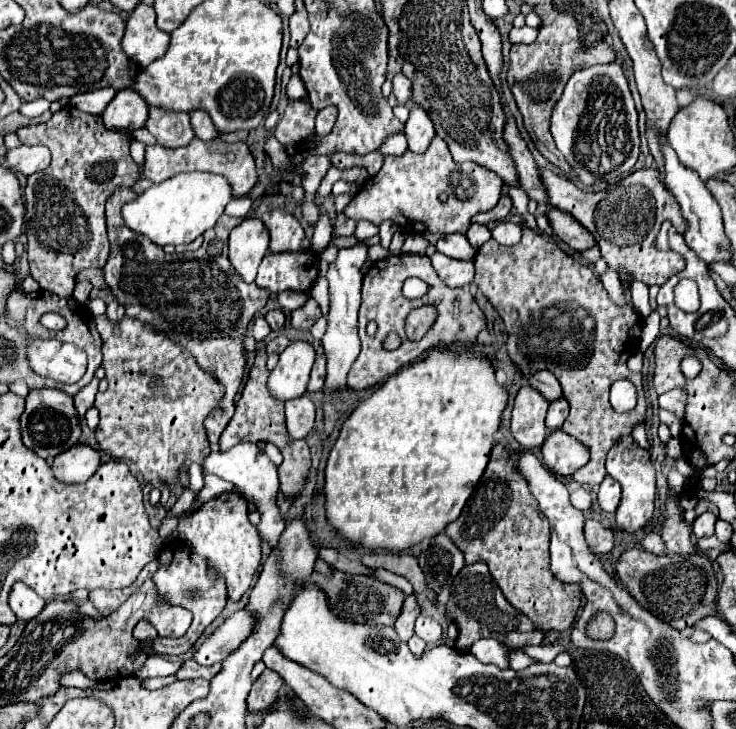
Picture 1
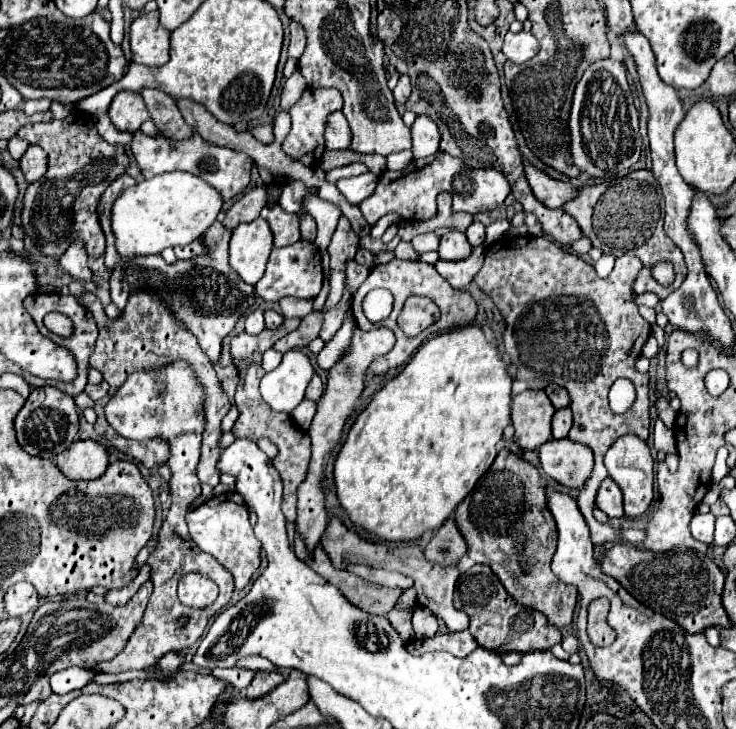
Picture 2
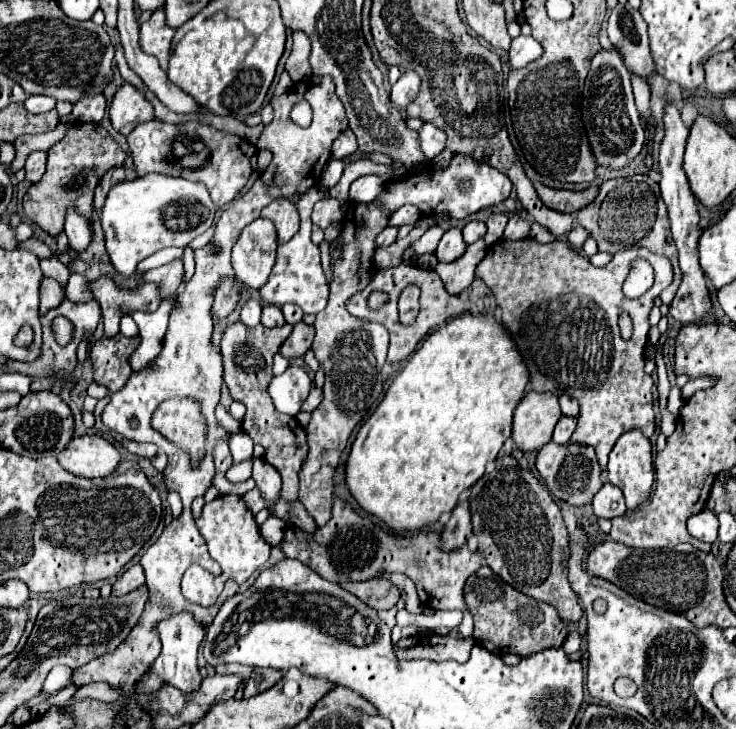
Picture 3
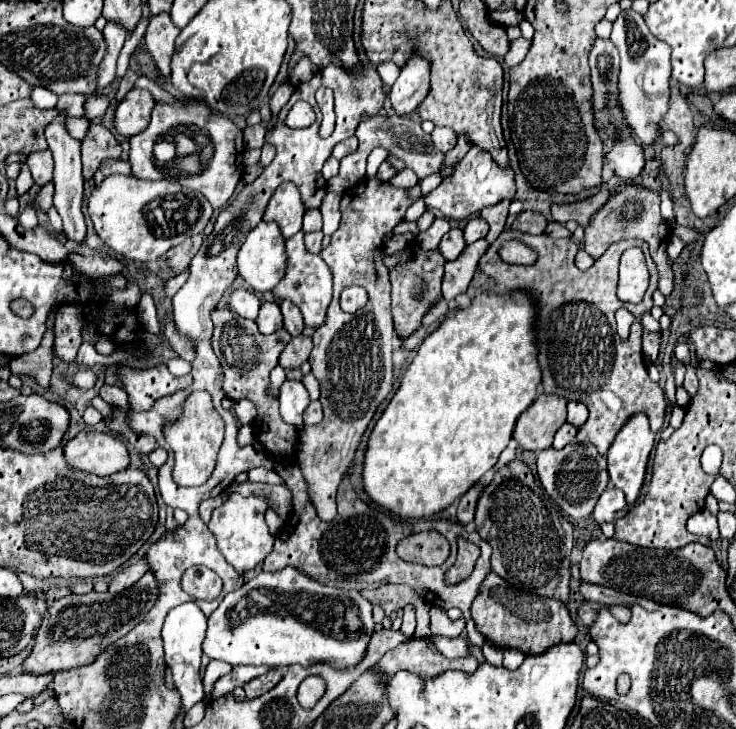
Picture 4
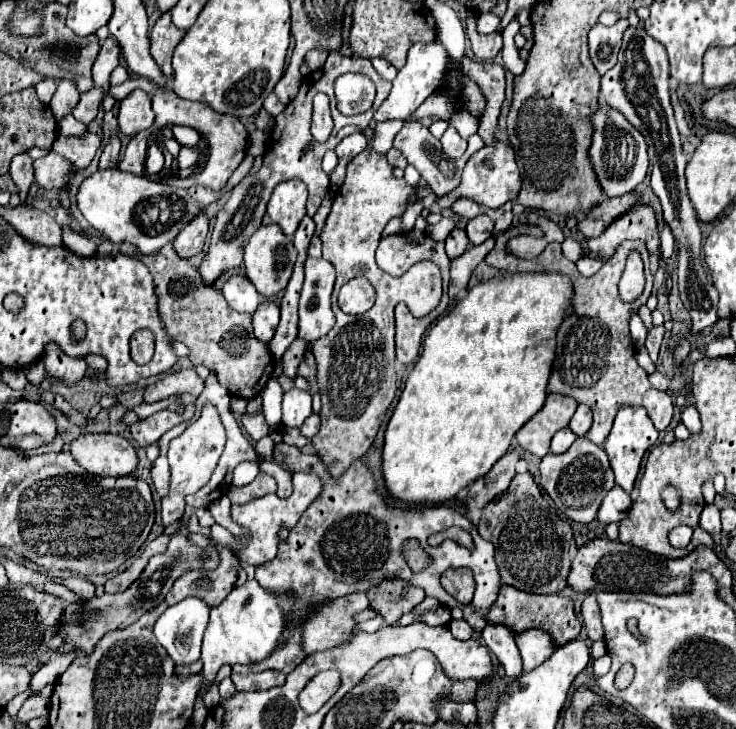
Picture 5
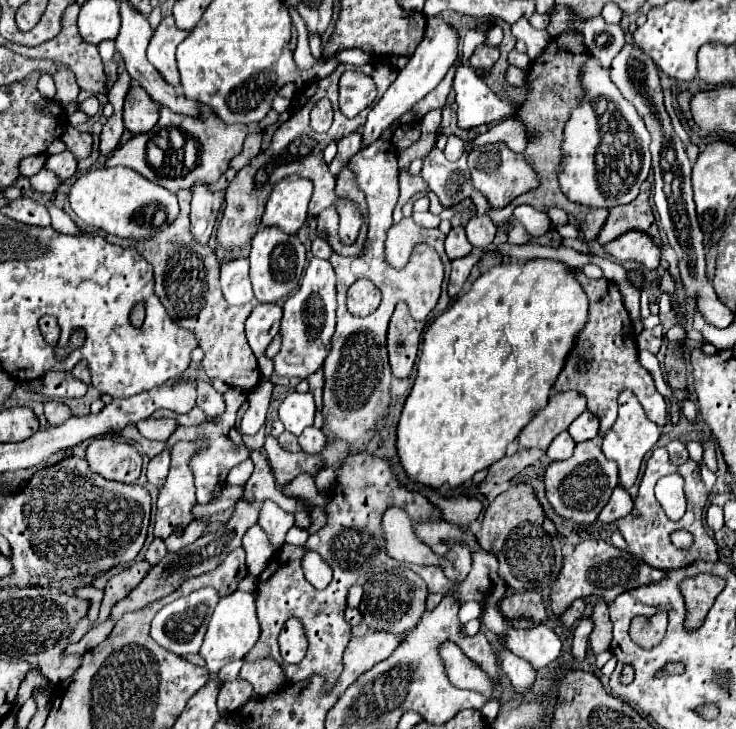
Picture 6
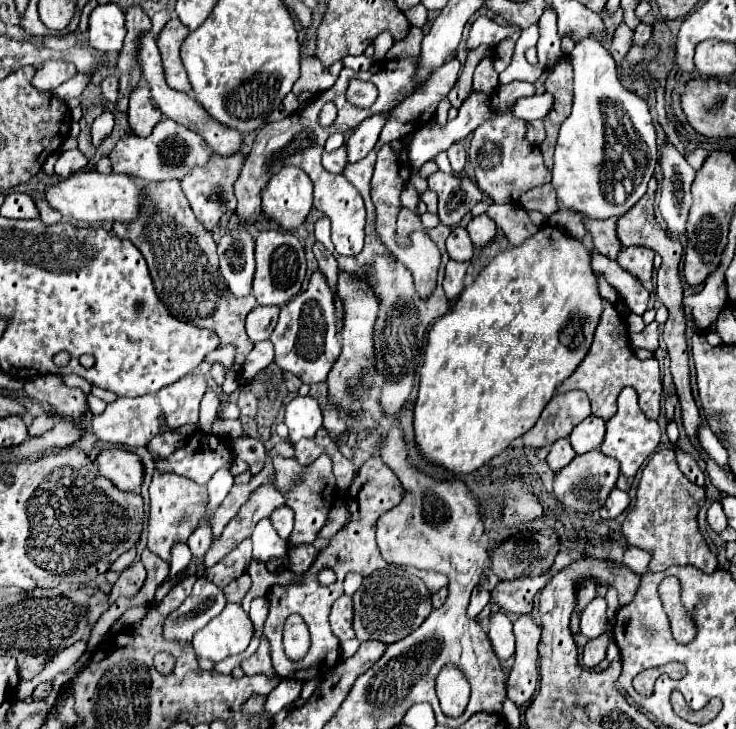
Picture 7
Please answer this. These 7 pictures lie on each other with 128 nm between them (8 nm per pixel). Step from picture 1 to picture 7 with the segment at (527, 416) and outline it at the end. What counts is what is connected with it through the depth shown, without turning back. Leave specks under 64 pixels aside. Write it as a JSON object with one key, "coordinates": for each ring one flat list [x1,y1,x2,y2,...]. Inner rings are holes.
{"coordinates":[[570,390,566,394,556,394,546,404,540,420,522,436,522,442,530,448,550,446,556,440,566,438,572,428,590,414,590,400,586,392]]}

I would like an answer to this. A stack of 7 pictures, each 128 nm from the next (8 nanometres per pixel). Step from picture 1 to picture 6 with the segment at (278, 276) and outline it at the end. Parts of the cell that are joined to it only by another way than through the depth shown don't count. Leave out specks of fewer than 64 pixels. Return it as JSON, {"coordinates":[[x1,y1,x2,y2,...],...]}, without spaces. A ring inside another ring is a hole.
{"coordinates":[[312,258,304,270,302,284,294,296,290,296,284,304,284,318,280,326,282,334,282,350,274,356,274,372,280,378,300,376,306,378,308,374,316,372,324,358,328,356,328,344,336,326,336,276,334,268,328,260]]}

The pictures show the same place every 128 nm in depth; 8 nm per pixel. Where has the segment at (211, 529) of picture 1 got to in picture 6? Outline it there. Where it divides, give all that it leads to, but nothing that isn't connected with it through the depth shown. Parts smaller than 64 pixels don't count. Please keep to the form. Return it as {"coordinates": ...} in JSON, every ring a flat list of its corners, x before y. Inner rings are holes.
{"coordinates":[[324,468,324,470,320,470,320,472,314,476,314,482,316,482,316,488,318,488,320,492,326,492,326,490,334,484,332,468],[264,500,260,508,260,518,258,526,268,534,268,540,274,548,280,548,284,544,286,532,294,526,294,514,284,512,278,504,272,500]]}

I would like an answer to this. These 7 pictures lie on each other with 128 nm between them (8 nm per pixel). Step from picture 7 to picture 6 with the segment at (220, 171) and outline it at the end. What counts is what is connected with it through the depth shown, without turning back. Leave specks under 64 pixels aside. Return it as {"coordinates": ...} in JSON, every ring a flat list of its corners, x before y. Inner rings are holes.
{"coordinates":[[254,132,254,134,248,134,246,136,246,142,244,142,244,148,240,152,240,156,236,156,230,164,230,168,234,170,240,170,244,168,254,156,258,156,262,152,262,132],[206,184,194,186,192,212,190,212,190,234,198,244,208,242,222,202,224,202,224,192,210,192]]}

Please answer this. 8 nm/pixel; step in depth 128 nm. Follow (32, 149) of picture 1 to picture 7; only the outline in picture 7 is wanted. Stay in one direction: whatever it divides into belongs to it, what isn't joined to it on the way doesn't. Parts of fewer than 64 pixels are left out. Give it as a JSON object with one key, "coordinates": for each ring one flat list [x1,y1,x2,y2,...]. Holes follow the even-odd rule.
{"coordinates":[[76,148,76,150,68,150,68,152,62,152,58,162,56,162,56,172,62,176,62,178,68,178,72,176,74,172,82,170,84,166,88,164,86,156]]}

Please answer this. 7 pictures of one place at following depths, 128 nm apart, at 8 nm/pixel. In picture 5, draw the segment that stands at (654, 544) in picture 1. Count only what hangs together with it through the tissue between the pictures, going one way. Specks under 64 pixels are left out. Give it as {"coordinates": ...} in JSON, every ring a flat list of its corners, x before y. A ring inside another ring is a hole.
{"coordinates":[[526,224,508,228,506,232,496,236,496,246,484,258,484,262,488,266,498,268,498,270,508,272,508,274,516,274,516,272,560,272,560,274,568,274,568,278,572,282,572,290,574,290,572,312,564,316,564,320,558,328,558,334,556,334,556,358,554,358,552,374,548,380,548,390,564,394,564,396,572,396,576,402,582,402,592,410,594,422,592,422,592,426,584,438,602,446,610,434,616,412,620,410,620,406,626,406,626,404,644,406,648,410,648,416,652,418,656,430,668,428,668,424,672,420,672,408,674,408,672,398,668,392,662,392,662,390,656,390,650,386,646,370,640,368,636,358,634,358,636,356,634,342,632,342,630,330,628,330,628,322,630,322,632,312,638,310,640,306,644,306,648,296,652,294,652,274,650,274,649,252,646,250,646,244,642,240,622,242,616,248,616,252,608,260,604,260,604,264,596,276,584,278,576,270,574,262,570,262,562,254,560,242,550,242,544,248,544,252,534,260,520,260,520,258,506,254,504,248,506,248,508,238,518,236,518,234,532,234,532,236,540,238,542,230,536,226,526,226],[632,248,636,248,644,258,646,287,638,302,622,304,622,300,618,298,618,280,620,280,620,274,624,270,626,254],[590,286,594,286,594,288,590,288],[562,342,564,342,564,348,562,348]]}

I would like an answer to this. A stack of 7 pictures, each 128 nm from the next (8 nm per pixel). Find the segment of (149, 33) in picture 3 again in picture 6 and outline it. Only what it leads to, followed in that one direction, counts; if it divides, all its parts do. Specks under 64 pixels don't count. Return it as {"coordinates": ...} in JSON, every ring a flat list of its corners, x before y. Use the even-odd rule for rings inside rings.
{"coordinates":[[166,16,160,26,156,28,150,46,148,46,148,60,154,64,154,68,164,76,164,80,172,86,180,84,178,68,176,68,176,46,188,36,188,32,178,30,172,16]]}

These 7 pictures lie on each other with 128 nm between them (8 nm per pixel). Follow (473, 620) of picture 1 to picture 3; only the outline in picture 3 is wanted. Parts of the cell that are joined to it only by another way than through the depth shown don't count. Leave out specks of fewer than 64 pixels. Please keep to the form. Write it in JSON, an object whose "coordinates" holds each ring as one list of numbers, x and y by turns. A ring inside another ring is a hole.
{"coordinates":[[482,566,466,580,464,600,474,614,474,640,492,654,530,656,546,648,560,648,568,634,568,626,558,618,556,608,514,590,488,566]]}

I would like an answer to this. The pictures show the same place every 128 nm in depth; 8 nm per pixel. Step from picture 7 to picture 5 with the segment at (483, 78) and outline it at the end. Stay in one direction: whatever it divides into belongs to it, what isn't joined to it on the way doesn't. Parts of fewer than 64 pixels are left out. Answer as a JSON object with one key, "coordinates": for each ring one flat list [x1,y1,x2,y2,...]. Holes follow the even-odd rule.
{"coordinates":[[468,10,468,16,466,16,466,34,468,34,470,42,472,42,472,52,482,62,488,62,488,60,492,60,502,50,502,36,500,36,500,32,480,34,476,24,478,24,478,14,474,10]]}

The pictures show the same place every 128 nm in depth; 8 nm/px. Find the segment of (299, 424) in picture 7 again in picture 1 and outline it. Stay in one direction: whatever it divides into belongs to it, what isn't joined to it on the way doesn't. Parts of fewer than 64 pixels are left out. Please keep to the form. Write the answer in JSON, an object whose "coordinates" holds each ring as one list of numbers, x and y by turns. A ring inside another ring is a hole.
{"coordinates":[[296,340,280,354,280,362,270,372,268,386,270,392,280,400,298,398,306,392,310,370,314,364,316,350,310,342]]}

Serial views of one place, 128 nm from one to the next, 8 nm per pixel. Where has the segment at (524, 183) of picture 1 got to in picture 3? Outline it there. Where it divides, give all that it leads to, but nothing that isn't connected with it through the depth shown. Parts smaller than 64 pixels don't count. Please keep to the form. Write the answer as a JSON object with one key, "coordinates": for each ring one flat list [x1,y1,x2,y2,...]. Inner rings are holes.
{"coordinates":[[540,182,534,184,536,192,538,192,538,198,552,210,558,210,558,212,576,212,580,208,584,208,586,204,590,204,594,198,596,198,596,192,598,192,598,186,588,186,580,192,574,192,574,190,556,190,556,188,548,188]]}

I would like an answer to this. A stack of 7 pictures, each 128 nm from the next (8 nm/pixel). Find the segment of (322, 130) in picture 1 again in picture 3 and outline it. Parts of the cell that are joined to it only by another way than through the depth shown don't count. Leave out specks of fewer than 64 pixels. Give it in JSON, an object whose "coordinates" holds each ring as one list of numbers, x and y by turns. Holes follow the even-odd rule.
{"coordinates":[[346,128,344,132,340,132,340,136,332,142,332,158,346,158,350,154,354,154,358,148,356,144,356,136,350,132,350,128]]}

